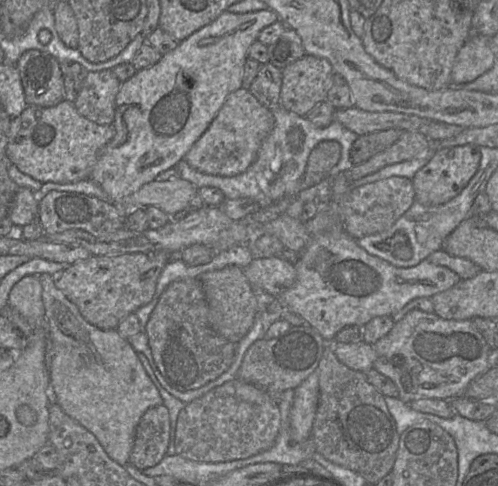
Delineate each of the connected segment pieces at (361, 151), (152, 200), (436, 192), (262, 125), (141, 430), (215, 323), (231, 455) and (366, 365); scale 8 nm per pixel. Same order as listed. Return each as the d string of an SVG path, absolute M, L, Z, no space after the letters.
M387 129L359 136L350 152L353 165L360 165L383 152L397 142L403 132L400 129Z
M178 177L161 181L155 179L129 195L120 205L124 216L137 208L156 206L168 215L189 208L189 203L198 192L191 182Z
M461 145L437 150L430 161L412 178L415 201L434 206L444 204L460 194L479 169L480 147L482 146Z
M243 87L231 92L208 129L185 154L184 160L199 172L218 176L236 176L255 160L263 141L274 128L272 112Z
M162 404L147 409L137 425L129 463L139 470L157 465L166 456L169 432L167 407Z
M227 266L220 270L206 272L200 276L209 307L209 322L221 337L237 344L252 327L257 315L254 287L248 281L243 269Z
M235 378L188 403L179 412L175 453L205 463L246 459L275 444L280 422L278 405L264 389Z
M362 339L356 342L327 342L338 360L348 368L365 373L373 368L376 352L373 345Z

